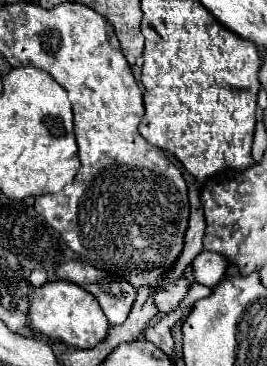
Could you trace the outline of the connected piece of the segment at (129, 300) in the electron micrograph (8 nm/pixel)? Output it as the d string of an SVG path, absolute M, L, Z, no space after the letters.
M67 262L67 264L61 264L57 270L55 270L55 278L63 278L63 280L69 280L69 282L77 282L81 288L85 288L87 292L91 292L97 300L99 300L99 306L105 310L105 316L109 320L109 324L123 324L133 308L133 302L137 298L137 290L121 276L117 274L111 274L111 272L105 272L105 270L99 270L95 266L89 266L89 264L83 264L83 262Z

